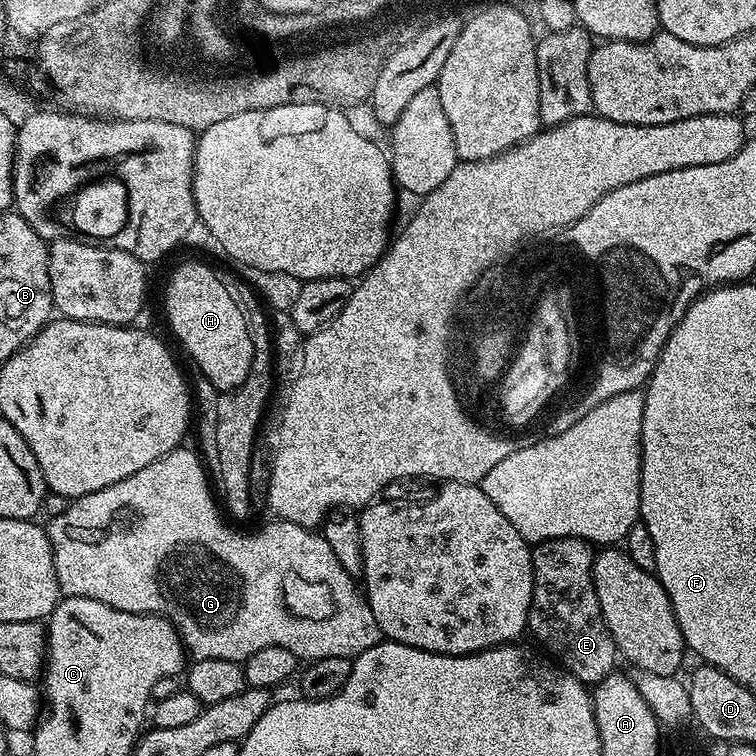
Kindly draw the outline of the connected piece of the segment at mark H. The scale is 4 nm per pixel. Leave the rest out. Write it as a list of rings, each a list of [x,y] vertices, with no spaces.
[[[188,260],[172,272],[164,288],[164,312],[174,335],[197,364],[199,375],[208,379],[220,394],[235,392],[252,365],[252,335],[242,310],[230,298],[227,283],[208,264]]]

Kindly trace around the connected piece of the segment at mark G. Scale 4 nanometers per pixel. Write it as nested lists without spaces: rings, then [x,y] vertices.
[[[181,446],[173,452],[167,452],[162,458],[150,462],[150,466],[142,466],[142,470],[138,470],[138,474],[130,474],[130,478],[122,478],[122,482],[114,482],[114,486],[94,490],[94,494],[86,494],[71,501],[68,508],[62,510],[62,514],[51,517],[46,524],[54,554],[54,570],[58,574],[61,593],[64,596],[94,598],[98,602],[106,602],[106,606],[114,610],[164,617],[176,627],[176,633],[180,635],[180,643],[184,645],[185,653],[192,660],[226,658],[243,662],[250,658],[250,654],[263,650],[266,646],[286,646],[286,650],[290,650],[290,654],[294,654],[297,661],[311,662],[322,658],[355,658],[370,650],[370,646],[381,643],[380,627],[378,622],[374,622],[374,614],[370,610],[361,585],[353,576],[346,574],[346,570],[342,570],[342,562],[338,562],[334,550],[330,550],[330,542],[326,542],[323,534],[279,518],[273,519],[273,524],[266,525],[264,532],[239,532],[236,528],[227,528],[224,525],[225,517],[218,507],[217,497],[215,500],[211,490],[208,489],[208,482],[210,483],[210,476],[201,457],[195,451],[192,453],[188,446]]]

